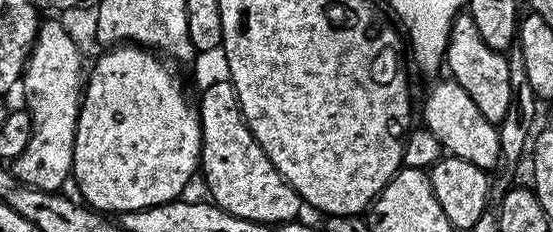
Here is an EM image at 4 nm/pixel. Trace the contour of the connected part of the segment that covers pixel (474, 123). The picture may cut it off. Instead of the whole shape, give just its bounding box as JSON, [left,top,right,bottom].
[421,80,502,172]

